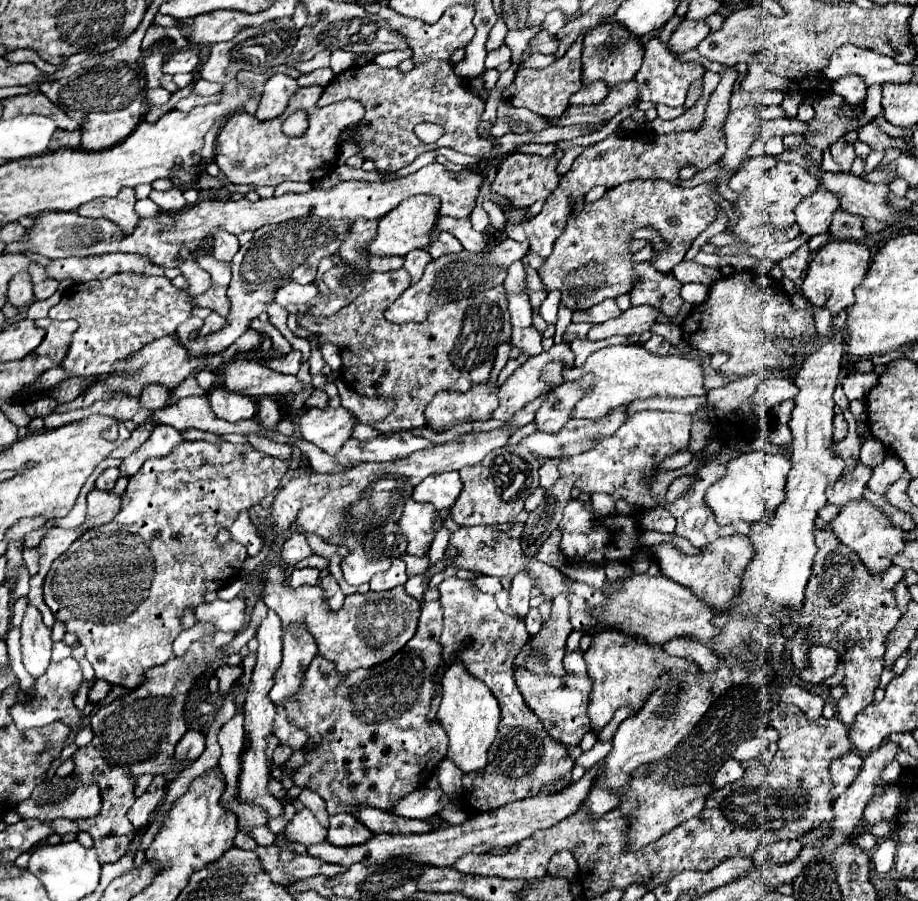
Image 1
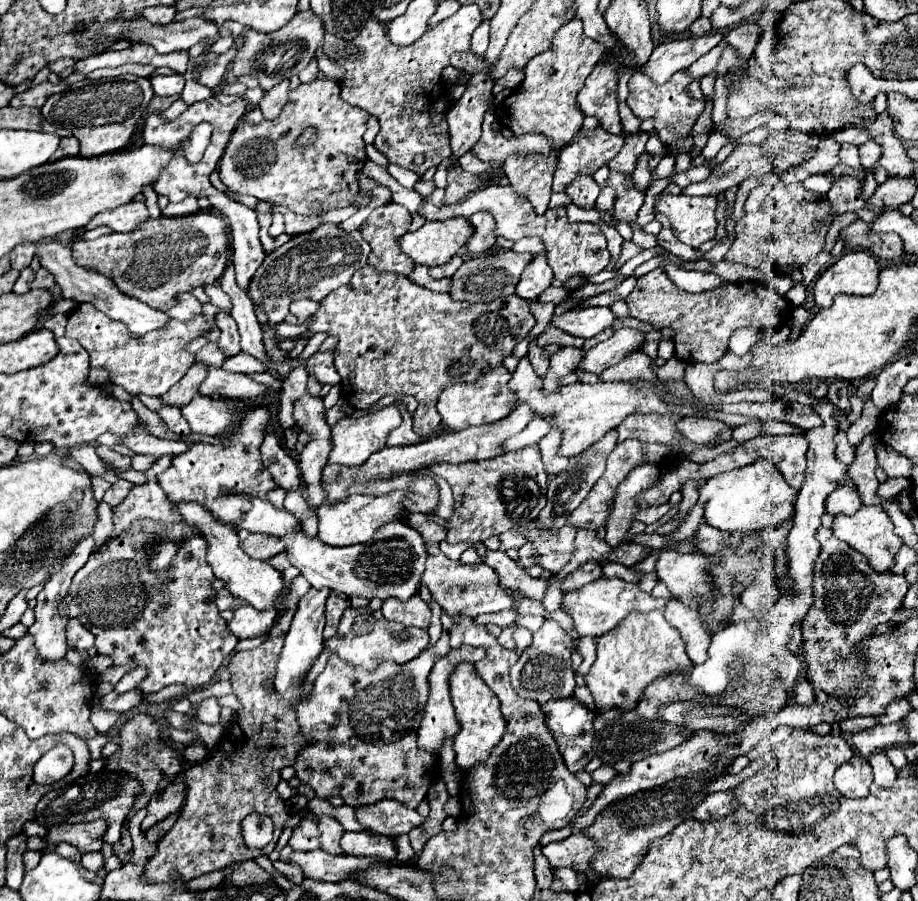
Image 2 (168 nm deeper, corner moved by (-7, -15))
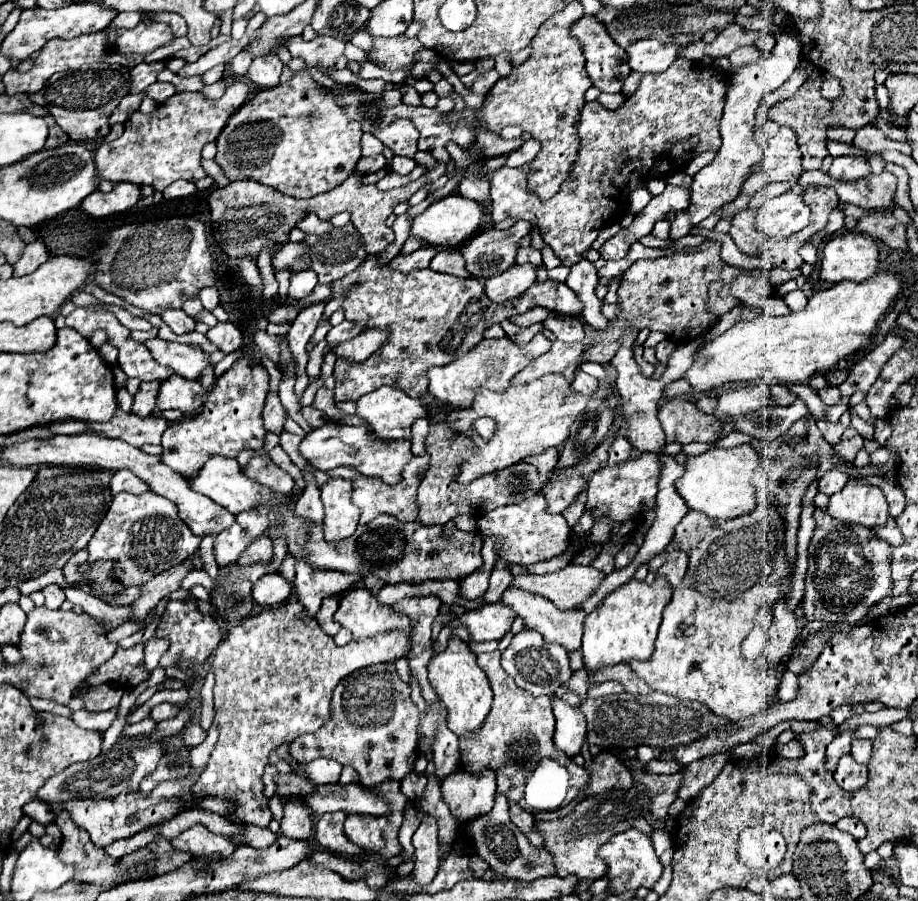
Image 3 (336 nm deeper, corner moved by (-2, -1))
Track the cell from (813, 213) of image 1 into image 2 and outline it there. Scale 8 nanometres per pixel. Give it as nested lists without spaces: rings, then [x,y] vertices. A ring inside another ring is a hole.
[[[841,176],[833,182],[827,192],[829,204],[835,208],[835,216],[843,212],[857,212],[865,206],[865,198],[861,196],[861,182],[853,176]]]

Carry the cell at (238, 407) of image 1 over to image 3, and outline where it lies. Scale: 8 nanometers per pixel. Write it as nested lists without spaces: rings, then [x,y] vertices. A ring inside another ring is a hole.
[[[174,374],[162,382],[156,408],[160,410],[178,408],[182,414],[194,414],[204,406],[206,396],[208,396],[208,390],[200,382],[190,382]]]

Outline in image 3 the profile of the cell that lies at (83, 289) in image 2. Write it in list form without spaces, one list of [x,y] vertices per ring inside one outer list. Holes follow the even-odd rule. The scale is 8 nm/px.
[[[164,310],[162,314],[162,320],[172,328],[174,334],[186,334],[186,332],[192,332],[194,330],[194,318],[190,318],[186,312],[182,310]]]

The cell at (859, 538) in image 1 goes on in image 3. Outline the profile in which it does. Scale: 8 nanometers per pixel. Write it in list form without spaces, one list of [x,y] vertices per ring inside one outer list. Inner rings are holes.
[[[850,478],[842,492],[830,496],[828,514],[840,522],[876,528],[888,520],[888,502],[876,486]]]

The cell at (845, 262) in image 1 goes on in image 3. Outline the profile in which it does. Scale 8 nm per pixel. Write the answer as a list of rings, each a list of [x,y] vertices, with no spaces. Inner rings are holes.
[[[840,232],[822,250],[820,278],[824,282],[864,282],[878,270],[878,244],[858,232]]]

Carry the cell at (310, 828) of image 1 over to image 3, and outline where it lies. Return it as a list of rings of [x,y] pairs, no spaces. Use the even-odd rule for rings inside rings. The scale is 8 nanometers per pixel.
[[[286,802],[284,804],[284,818],[280,822],[280,830],[284,836],[306,840],[312,834],[314,814],[304,802]]]

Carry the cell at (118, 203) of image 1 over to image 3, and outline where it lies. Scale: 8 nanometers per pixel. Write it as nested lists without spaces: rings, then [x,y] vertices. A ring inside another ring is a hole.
[[[118,182],[112,192],[104,194],[96,190],[96,194],[90,194],[84,198],[82,208],[92,218],[106,218],[118,212],[130,210],[140,198],[140,186],[132,182]]]

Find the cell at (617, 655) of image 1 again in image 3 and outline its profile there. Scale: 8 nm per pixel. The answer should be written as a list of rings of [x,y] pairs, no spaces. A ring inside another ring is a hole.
[[[656,578],[652,586],[630,580],[628,584],[622,584],[618,590],[610,592],[584,620],[584,666],[590,672],[598,672],[610,664],[650,658],[654,652],[658,628],[662,624],[662,612],[670,598],[672,590],[670,586],[666,586],[666,582],[662,582],[662,578]]]

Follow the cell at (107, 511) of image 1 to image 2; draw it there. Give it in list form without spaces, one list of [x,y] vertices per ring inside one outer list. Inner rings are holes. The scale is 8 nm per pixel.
[[[85,538],[75,550],[73,554],[63,562],[61,570],[57,574],[51,576],[51,580],[45,584],[45,588],[39,592],[37,596],[37,606],[35,606],[35,624],[29,628],[29,634],[35,636],[35,646],[39,650],[39,656],[43,660],[59,660],[65,656],[67,652],[67,638],[65,638],[65,626],[67,626],[67,616],[61,616],[59,614],[59,600],[63,600],[63,596],[67,596],[67,590],[71,586],[71,578],[75,576],[77,570],[81,570],[85,566],[85,562],[89,560],[91,556],[91,548],[93,548],[93,542],[91,538]]]

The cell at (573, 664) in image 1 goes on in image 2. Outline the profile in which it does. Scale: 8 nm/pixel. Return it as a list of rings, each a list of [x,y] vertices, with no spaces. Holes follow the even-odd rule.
[[[583,686],[583,688],[577,688],[577,690],[575,690],[575,698],[577,698],[581,704],[585,704],[587,708],[597,713],[593,697],[587,686]]]

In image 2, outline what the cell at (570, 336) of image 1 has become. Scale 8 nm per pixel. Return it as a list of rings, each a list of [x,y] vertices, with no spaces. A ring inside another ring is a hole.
[[[547,326],[543,334],[539,334],[537,338],[537,346],[545,346],[545,344],[557,344],[557,346],[575,346],[575,348],[583,348],[583,340],[581,338],[575,338],[571,334],[565,334],[561,332],[559,328],[555,326]]]

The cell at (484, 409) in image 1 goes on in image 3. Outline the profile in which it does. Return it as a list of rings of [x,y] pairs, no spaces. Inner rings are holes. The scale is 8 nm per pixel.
[[[536,334],[532,342],[526,348],[518,348],[512,340],[500,338],[500,340],[482,340],[466,358],[458,358],[450,362],[450,366],[434,366],[428,370],[428,392],[454,406],[454,408],[470,408],[474,394],[480,388],[490,388],[491,391],[502,392],[510,386],[510,381],[515,374],[530,364],[532,358],[544,354],[544,350],[550,350],[552,342],[546,340],[542,334]]]

